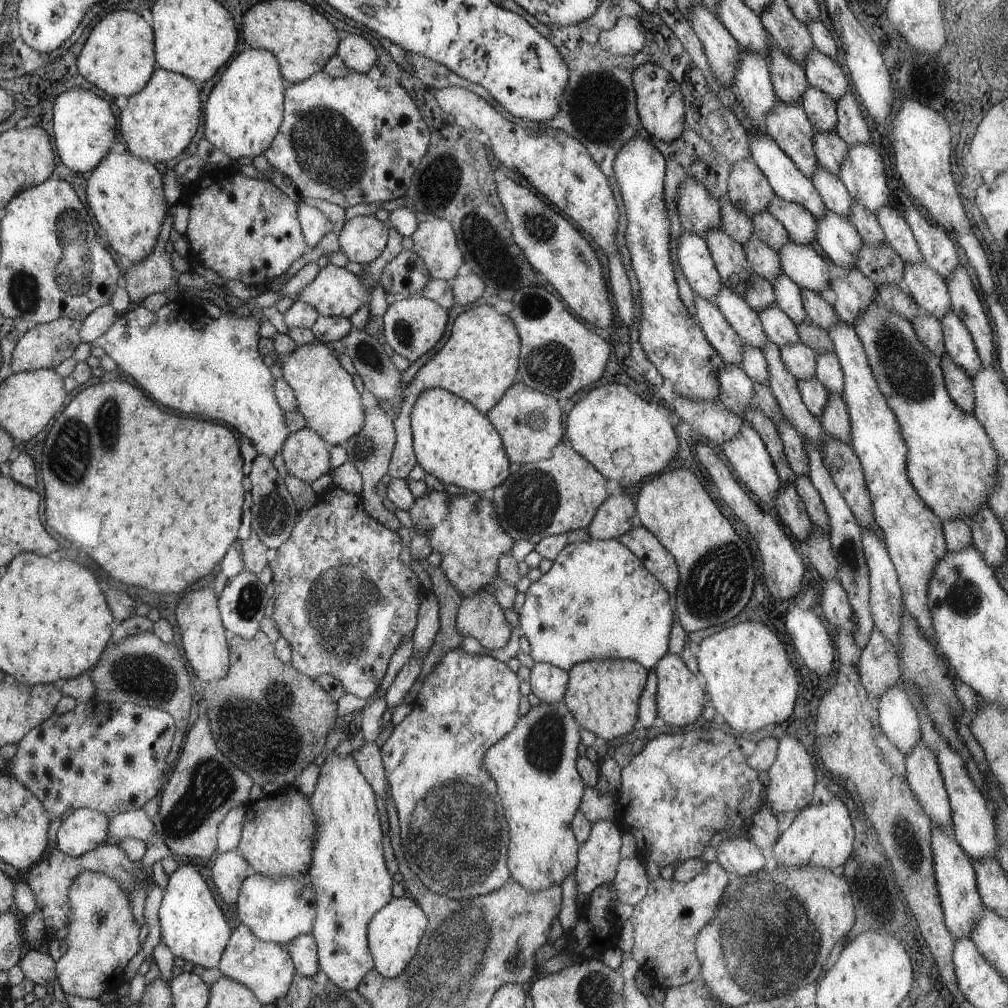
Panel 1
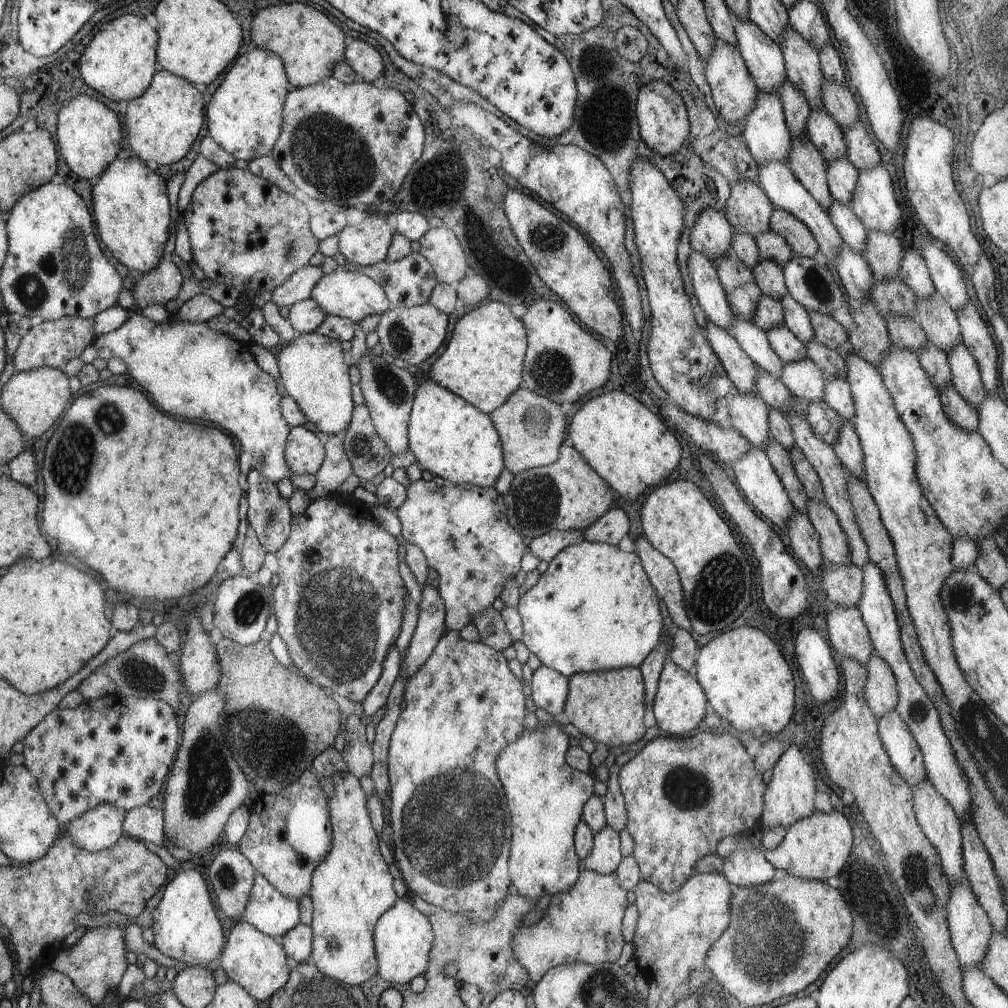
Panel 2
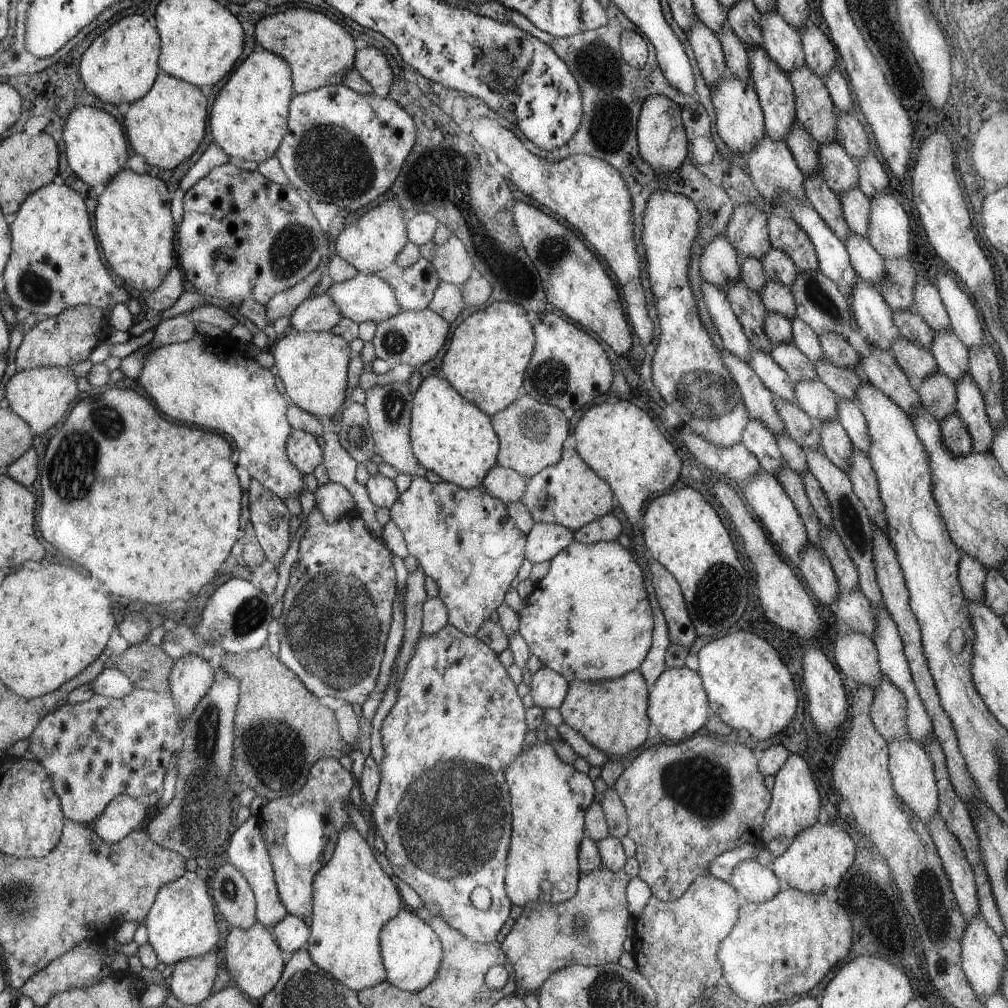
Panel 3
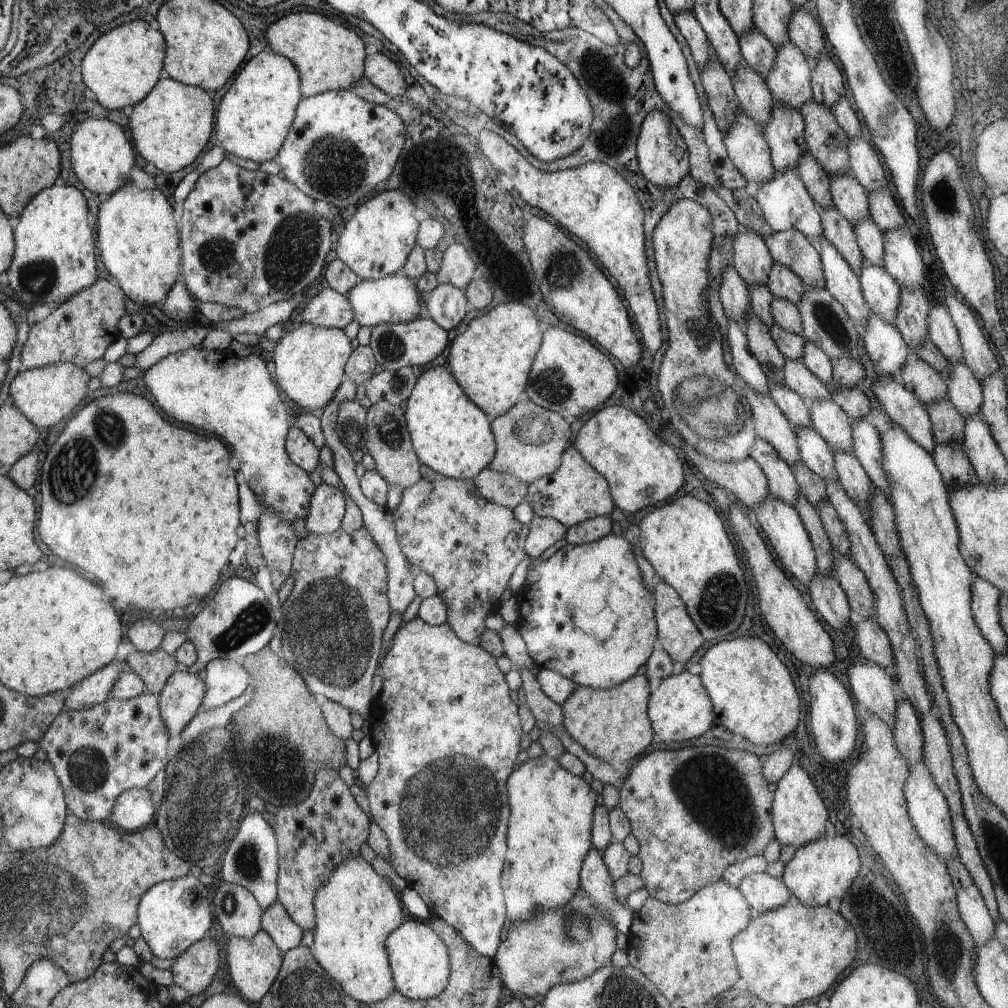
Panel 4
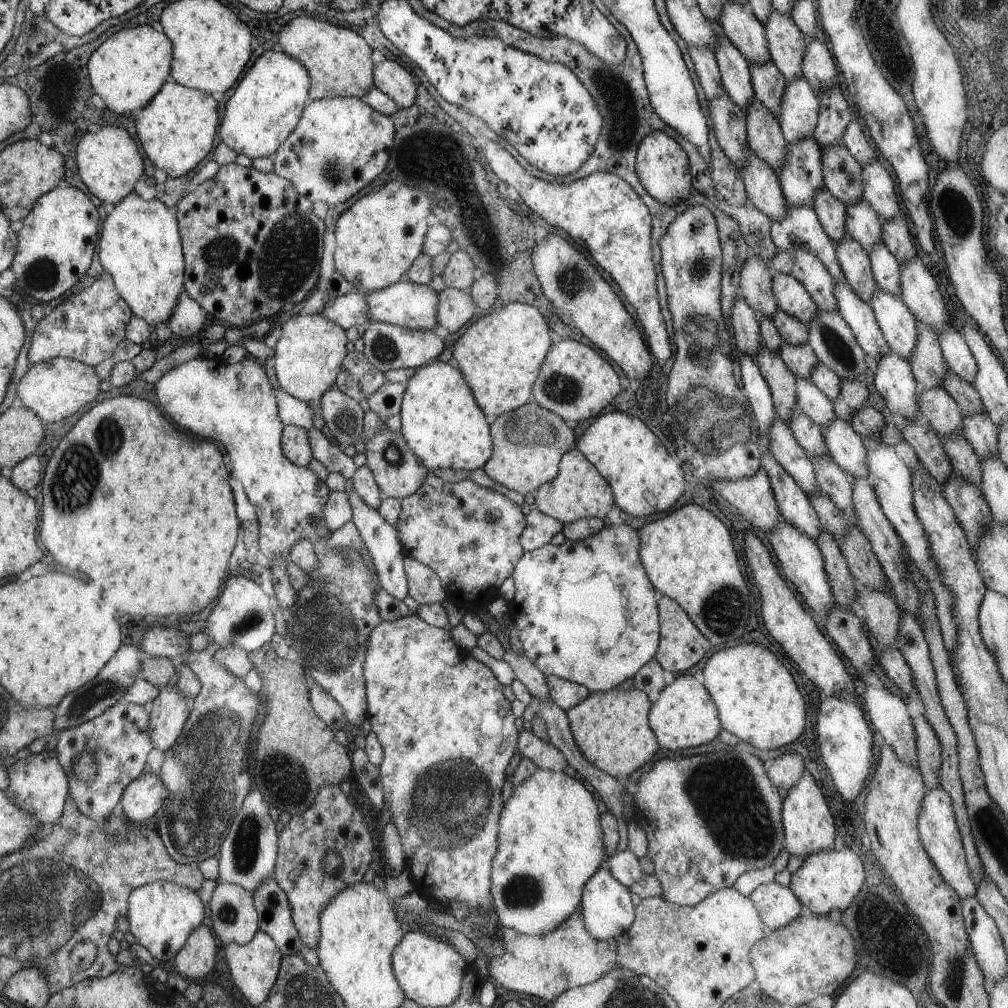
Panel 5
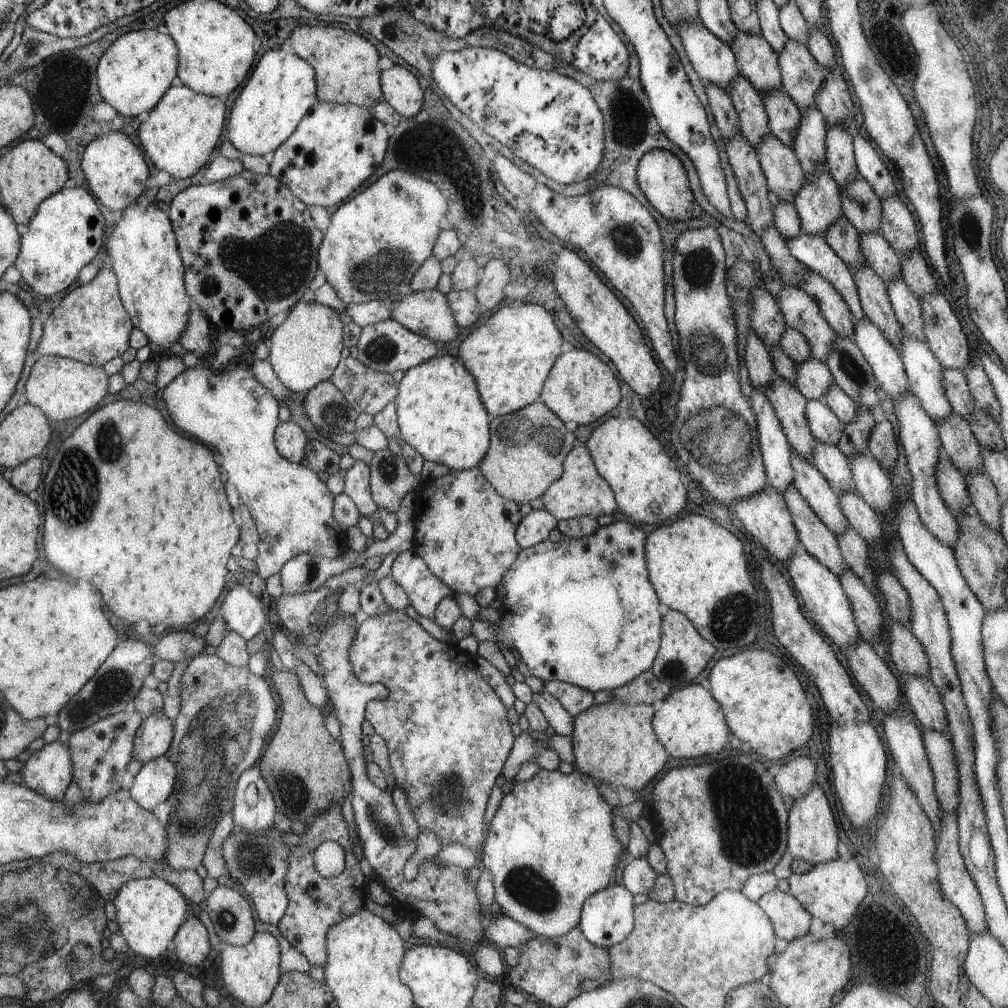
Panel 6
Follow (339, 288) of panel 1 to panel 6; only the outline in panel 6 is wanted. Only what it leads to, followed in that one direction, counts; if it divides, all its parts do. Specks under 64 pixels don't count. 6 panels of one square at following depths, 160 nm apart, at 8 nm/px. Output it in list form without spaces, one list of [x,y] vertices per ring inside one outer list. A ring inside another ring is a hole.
[[[437,289],[411,291],[393,301],[395,307],[391,318],[403,324],[404,328],[445,345],[458,338],[460,327],[448,306],[446,295]]]

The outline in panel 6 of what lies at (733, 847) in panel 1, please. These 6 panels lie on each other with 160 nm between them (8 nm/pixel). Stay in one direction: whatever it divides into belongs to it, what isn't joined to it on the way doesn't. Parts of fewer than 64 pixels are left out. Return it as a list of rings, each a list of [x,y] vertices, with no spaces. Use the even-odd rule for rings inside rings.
[[[776,888],[757,903],[770,918],[778,938],[790,942],[808,934],[813,916],[789,892]]]

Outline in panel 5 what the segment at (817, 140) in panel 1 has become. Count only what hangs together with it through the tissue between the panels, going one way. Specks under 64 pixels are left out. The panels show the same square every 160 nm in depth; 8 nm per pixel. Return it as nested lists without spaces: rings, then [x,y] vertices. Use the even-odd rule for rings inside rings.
[[[883,242],[873,248],[869,254],[869,260],[877,288],[902,299],[899,260],[893,256]]]

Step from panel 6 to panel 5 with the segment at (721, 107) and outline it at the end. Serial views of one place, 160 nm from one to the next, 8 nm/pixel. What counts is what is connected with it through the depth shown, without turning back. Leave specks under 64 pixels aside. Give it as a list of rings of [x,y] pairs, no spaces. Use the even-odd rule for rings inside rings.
[[[689,47],[689,53],[698,77],[699,86],[708,102],[725,94],[715,52],[700,47]]]

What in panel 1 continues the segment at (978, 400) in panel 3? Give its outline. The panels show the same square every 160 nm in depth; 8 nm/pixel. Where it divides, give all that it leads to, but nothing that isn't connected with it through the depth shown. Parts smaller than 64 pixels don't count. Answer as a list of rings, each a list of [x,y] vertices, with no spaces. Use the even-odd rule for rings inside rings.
[[[952,310],[945,314],[941,325],[945,352],[958,368],[964,370],[965,374],[973,379],[981,367],[981,360],[966,325]]]

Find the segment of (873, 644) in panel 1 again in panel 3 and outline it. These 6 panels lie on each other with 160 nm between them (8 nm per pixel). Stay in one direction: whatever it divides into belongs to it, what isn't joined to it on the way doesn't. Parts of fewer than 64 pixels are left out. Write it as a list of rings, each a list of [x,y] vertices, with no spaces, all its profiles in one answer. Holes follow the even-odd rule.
[[[882,676],[880,686],[874,690],[870,704],[870,718],[876,731],[886,740],[908,740],[906,724],[906,696],[900,692],[886,676]]]

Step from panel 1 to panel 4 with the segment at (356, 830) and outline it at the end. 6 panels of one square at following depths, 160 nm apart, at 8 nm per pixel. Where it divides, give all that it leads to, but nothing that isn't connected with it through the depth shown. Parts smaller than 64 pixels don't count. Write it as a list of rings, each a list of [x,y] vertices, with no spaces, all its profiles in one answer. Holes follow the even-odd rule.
[[[348,857],[331,874],[327,884],[317,892],[314,900],[316,924],[314,941],[309,947],[322,967],[337,981],[349,997],[361,1005],[380,1003],[397,990],[387,955],[386,940],[391,932],[400,927],[404,920],[404,910],[398,894],[380,878],[374,867],[360,857]]]

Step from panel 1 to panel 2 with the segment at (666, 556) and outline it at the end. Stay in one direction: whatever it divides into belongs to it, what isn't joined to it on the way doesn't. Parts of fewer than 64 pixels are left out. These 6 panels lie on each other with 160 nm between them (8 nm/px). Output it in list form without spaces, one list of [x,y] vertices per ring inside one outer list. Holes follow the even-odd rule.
[[[638,536],[635,545],[644,572],[660,600],[664,600],[673,624],[676,624],[678,629],[691,633],[691,622],[686,614],[683,588],[676,567],[669,558],[660,554],[646,537]]]

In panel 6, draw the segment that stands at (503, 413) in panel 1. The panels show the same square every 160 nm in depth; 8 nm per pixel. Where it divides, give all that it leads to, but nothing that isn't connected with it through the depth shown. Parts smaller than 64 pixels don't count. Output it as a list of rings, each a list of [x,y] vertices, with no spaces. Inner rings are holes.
[[[541,400],[516,412],[492,418],[489,427],[491,432],[490,446],[477,466],[484,478],[500,496],[519,505],[540,498],[546,489],[562,476],[564,459],[578,444],[576,436],[566,429],[564,423]]]

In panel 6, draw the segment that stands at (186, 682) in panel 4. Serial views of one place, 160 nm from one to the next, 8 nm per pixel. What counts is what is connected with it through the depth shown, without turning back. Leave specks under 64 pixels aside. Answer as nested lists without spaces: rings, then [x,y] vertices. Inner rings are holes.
[[[163,710],[143,719],[143,724],[135,736],[135,750],[132,753],[137,766],[171,752],[175,736],[174,728],[173,722]]]

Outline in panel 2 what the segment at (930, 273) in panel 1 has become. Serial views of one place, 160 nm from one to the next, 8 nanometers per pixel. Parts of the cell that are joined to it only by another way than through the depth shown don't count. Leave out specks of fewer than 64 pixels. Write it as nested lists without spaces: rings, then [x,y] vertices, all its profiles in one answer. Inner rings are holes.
[[[937,292],[929,299],[916,298],[917,311],[913,316],[928,340],[948,354],[961,343],[961,326],[957,314]]]

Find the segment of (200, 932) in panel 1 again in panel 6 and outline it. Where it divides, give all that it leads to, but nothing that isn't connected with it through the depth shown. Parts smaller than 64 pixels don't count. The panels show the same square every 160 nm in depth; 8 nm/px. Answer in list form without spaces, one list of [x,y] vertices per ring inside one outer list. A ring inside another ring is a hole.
[[[142,877],[123,884],[113,900],[116,908],[115,921],[119,933],[124,936],[130,951],[154,960],[166,952],[170,940],[188,916],[188,901],[182,898],[174,885],[160,877]]]

